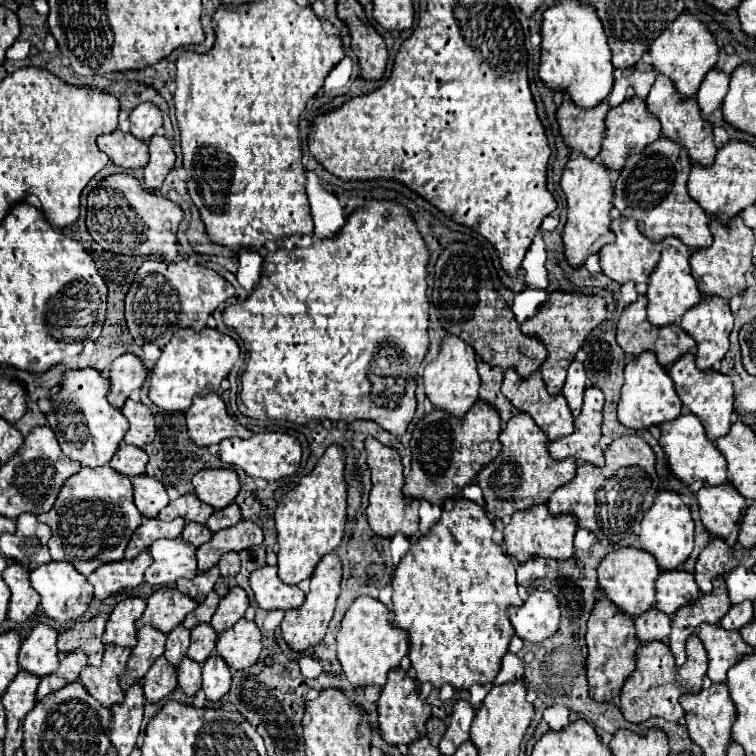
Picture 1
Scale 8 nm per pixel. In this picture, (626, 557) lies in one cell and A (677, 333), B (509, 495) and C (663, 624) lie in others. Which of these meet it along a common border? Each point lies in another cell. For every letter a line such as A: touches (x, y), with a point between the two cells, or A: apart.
A: apart
B: apart
C: touches (645, 610)

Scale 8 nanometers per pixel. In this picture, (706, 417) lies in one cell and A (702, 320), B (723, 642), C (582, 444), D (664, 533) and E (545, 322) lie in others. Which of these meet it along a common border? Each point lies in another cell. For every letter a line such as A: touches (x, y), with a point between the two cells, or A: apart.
A: touches (698, 367)
B: apart
C: apart
D: apart
E: apart

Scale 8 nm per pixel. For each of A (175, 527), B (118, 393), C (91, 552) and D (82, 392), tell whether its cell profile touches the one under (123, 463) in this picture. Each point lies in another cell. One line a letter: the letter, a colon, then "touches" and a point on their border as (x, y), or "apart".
A: apart
B: apart
C: touches (119, 472)
D: touches (114, 453)

